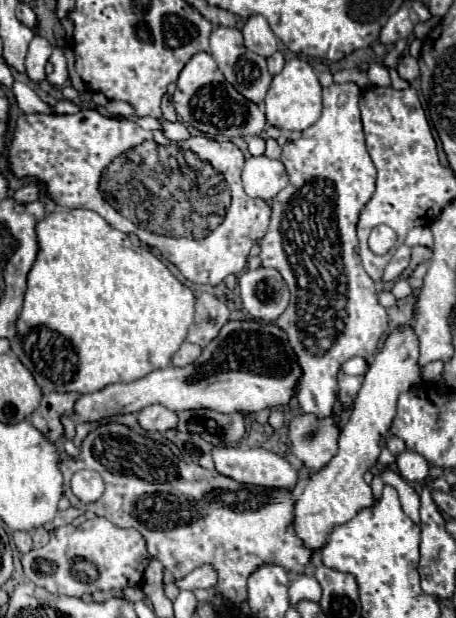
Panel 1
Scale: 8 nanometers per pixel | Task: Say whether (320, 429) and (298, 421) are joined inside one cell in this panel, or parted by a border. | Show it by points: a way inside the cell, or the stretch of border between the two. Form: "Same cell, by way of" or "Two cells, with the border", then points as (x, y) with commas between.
Same cell, by way of (308, 427)

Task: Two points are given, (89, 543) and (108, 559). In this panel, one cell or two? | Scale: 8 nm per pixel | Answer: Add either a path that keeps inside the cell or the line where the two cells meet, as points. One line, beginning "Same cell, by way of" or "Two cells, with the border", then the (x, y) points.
Same cell, by way of (105, 561)

